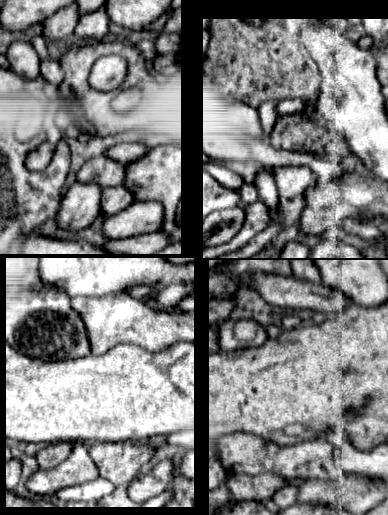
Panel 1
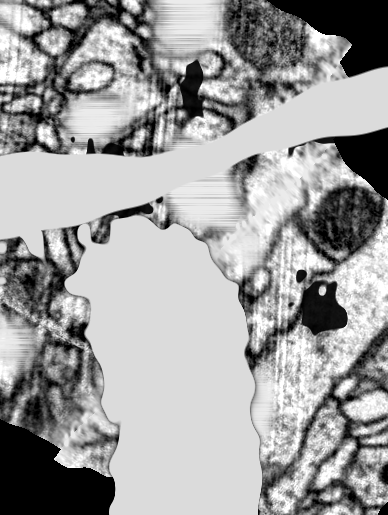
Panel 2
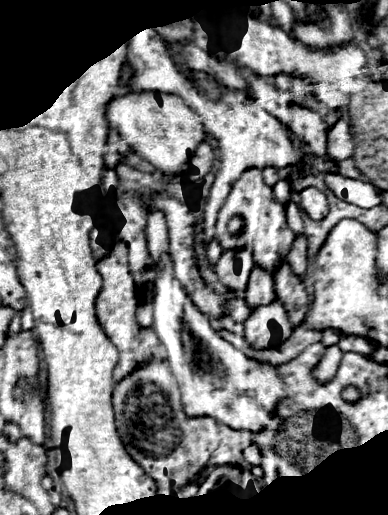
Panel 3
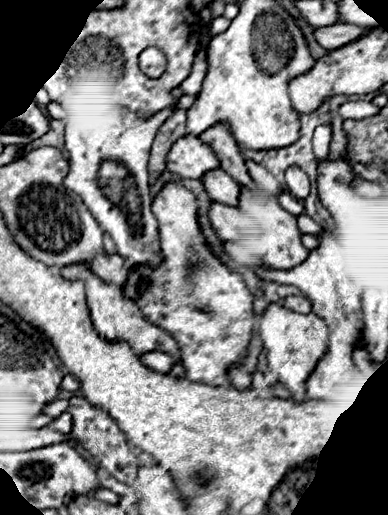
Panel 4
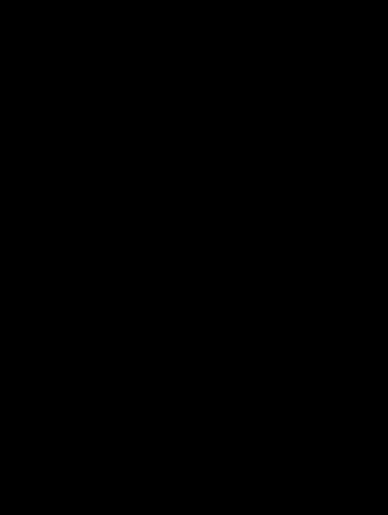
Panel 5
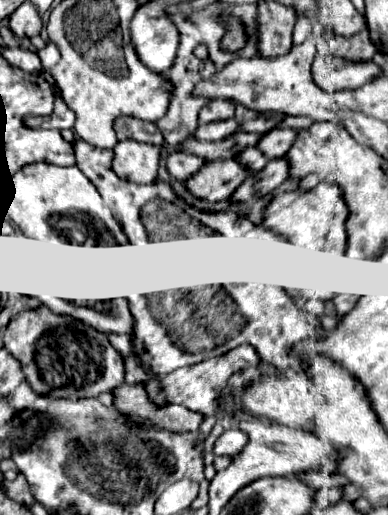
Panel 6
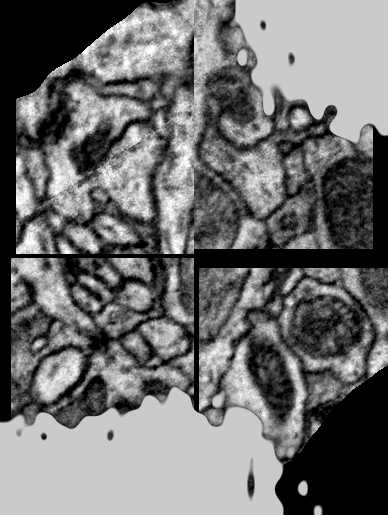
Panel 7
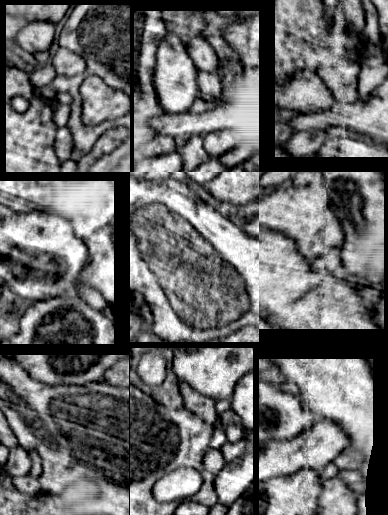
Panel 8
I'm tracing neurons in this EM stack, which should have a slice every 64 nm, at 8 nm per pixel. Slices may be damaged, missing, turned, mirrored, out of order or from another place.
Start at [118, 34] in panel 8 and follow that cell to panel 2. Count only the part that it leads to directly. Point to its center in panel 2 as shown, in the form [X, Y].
[136, 87]

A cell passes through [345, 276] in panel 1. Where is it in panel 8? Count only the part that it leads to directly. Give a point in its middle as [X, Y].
[303, 212]

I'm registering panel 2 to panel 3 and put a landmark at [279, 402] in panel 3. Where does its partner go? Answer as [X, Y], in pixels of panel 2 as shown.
[256, 76]

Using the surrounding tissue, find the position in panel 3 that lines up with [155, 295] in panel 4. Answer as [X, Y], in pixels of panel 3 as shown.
[144, 271]

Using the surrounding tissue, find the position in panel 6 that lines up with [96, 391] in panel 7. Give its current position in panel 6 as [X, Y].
[121, 70]

